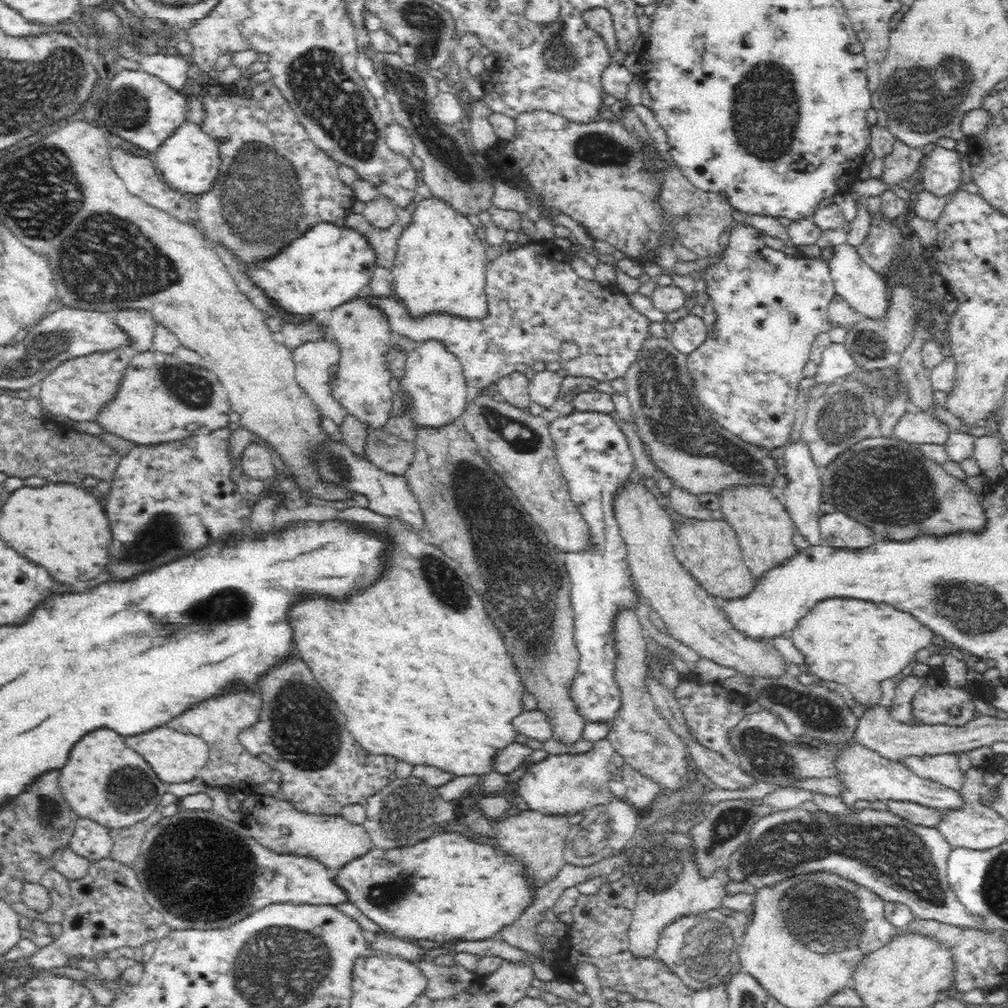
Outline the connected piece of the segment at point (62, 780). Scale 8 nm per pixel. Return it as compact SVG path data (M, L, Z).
M100 728L100 730L91 731L86 734L79 742L72 748L68 762L64 768L60 769L59 787L66 799L66 802L72 807L72 810L78 817L88 817L90 820L105 826L106 828L117 827L132 827L137 822L144 823L145 819L156 810L157 806L146 806L140 810L140 814L122 814L118 812L104 796L98 796L100 790L106 790L106 784L110 784L110 776L126 766L126 764L134 764L144 770L144 772L152 772L152 768L145 761L145 758L126 750L129 748L124 742L125 738L122 735L108 730L108 728Z

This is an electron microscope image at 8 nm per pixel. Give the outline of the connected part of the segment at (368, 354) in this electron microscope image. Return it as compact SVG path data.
M365 292L361 297L341 304L325 315L331 340L338 348L338 371L331 378L332 396L342 404L348 414L356 417L370 431L379 431L387 425L392 410L394 392L390 388L390 371L387 370L386 350L394 334L378 307L366 303Z

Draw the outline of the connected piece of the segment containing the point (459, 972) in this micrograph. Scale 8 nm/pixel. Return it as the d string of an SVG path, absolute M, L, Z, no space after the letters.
M420 960L416 965L428 979L425 994L432 1001L458 996L478 978L476 973L468 972L458 963L455 966L439 966L432 960Z

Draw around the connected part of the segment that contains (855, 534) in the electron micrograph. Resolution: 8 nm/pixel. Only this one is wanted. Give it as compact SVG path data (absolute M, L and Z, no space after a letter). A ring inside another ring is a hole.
M842 512L826 513L819 518L822 544L832 548L856 549L868 548L874 540L874 532L864 524Z

